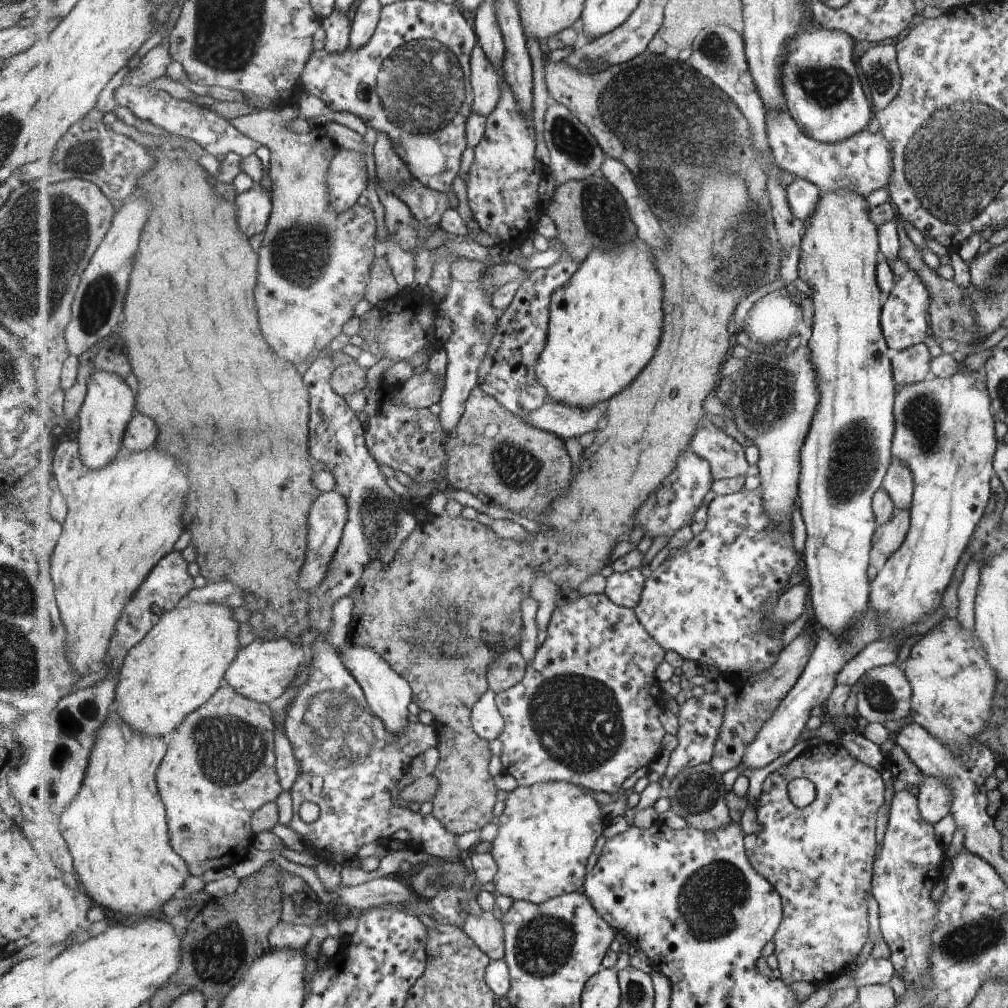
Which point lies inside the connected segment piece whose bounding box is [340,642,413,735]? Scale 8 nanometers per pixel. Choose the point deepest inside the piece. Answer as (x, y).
(388, 694)

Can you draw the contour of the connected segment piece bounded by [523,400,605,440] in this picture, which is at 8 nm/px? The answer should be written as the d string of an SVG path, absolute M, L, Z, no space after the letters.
M549 400L544 406L523 418L536 428L553 432L566 440L573 436L580 437L585 432L597 430L599 420L605 416L605 404L592 408L569 407Z

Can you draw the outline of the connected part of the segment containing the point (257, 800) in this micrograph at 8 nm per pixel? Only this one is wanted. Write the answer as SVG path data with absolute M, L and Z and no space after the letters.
M223 684L222 688L215 692L215 695L197 711L191 712L186 720L173 732L169 738L168 752L166 759L163 760L158 769L158 786L162 794L163 801L168 809L168 820L170 829L170 840L175 853L178 853L189 866L190 875L197 877L203 876L209 870L221 871L226 867L241 862L247 850L252 847L254 841L254 830L251 820L254 815L268 803L277 802L283 794L282 782L278 776L277 758L276 758L276 732L277 724L275 722L275 713L266 703L257 703L238 694L230 685Z

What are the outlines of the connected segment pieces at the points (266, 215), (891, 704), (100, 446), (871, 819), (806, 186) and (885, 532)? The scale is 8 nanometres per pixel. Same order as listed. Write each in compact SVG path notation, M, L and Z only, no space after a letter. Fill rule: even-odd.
M254 184L249 191L235 198L235 204L239 227L248 238L260 232L266 234L274 209L271 191Z
M889 664L873 668L857 682L857 686L857 714L868 723L895 722L910 714L911 684L897 666Z
M109 372L94 373L88 383L88 394L80 416L68 430L80 445L82 464L91 471L103 471L120 456L124 437L136 416L135 394L129 384L118 375Z
M838 741L834 743L821 742L816 746L808 746L796 759L769 774L765 780L757 809L761 829L746 836L746 854L750 858L751 865L755 868L755 871L766 880L769 880L770 884L778 890L779 895L782 897L784 920L780 925L777 935L774 937L774 944L776 946L774 954L778 960L781 979L787 985L795 984L795 982L806 982L815 987L830 985L846 972L847 966L857 959L859 954L861 954L861 950L865 948L867 940L869 940L869 902L867 902L866 896L872 894L872 881L874 880L875 854L877 854L877 818L879 818L877 812L881 810L881 806L887 808L887 780L883 780L881 775L881 772L870 768L869 765L854 758L850 754L849 749ZM801 778L807 778L815 784L818 796L810 806L797 808L791 802L788 787L791 780Z
M797 177L786 190L796 218L805 222L813 216L822 198L822 193L815 184Z
M893 510L892 518L879 527L872 546L883 555L891 555L903 543L908 530L908 511Z

